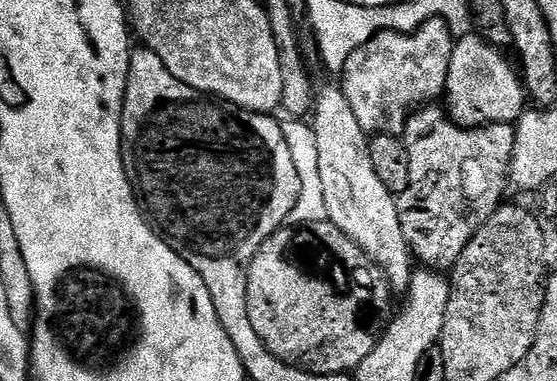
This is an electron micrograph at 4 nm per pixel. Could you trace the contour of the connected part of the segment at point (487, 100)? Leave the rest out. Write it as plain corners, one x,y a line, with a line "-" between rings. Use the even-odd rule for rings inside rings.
474,33
456,42
445,90
445,111
458,127
487,127
490,123
514,124
525,110
525,88
520,72
506,59
500,48
493,47

